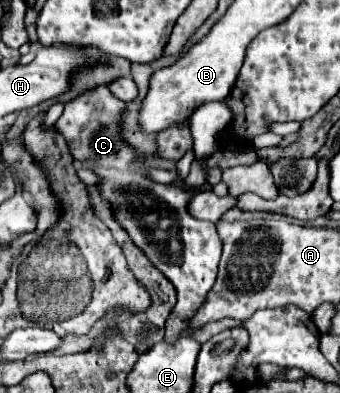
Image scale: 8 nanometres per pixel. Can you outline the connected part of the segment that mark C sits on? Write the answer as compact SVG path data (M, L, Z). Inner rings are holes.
M108 88L84 94L66 104L62 116L54 124L54 130L68 142L70 154L84 168L92 170L98 178L98 190L112 204L116 222L126 230L132 242L148 256L148 260L174 284L178 302L166 322L166 342L176 342L180 332L188 328L188 320L206 302L206 294L212 290L218 262L222 254L222 240L212 222L196 220L188 212L192 190L184 190L174 184L158 184L148 176L144 158L140 152L126 144L120 120L126 112L126 104Z

